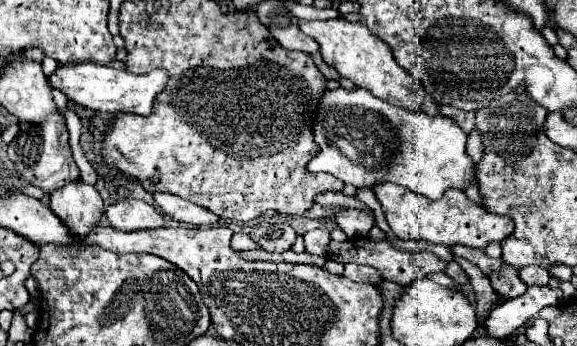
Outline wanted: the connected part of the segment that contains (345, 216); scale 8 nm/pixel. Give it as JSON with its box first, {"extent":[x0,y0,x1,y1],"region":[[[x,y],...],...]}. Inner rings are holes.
{"extent":[331,209,375,239],"region":[[[333,209],[331,215],[337,225],[343,229],[343,233],[353,239],[353,237],[367,237],[371,227],[375,225],[375,217],[369,211],[357,211],[357,209]]]}

